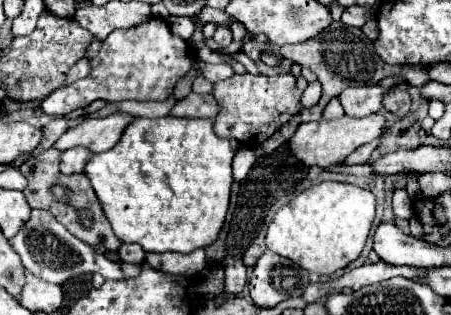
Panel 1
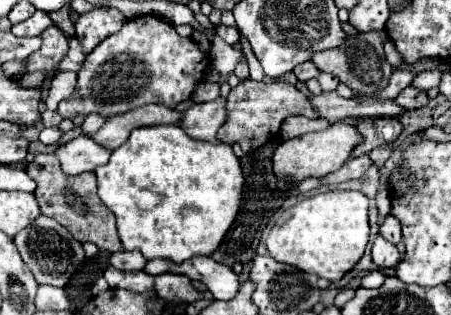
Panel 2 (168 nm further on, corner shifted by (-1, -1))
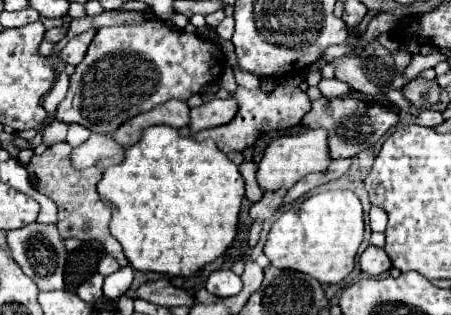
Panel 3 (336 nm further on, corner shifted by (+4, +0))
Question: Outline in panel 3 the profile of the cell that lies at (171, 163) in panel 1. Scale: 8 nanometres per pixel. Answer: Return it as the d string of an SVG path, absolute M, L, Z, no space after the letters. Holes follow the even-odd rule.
M149 126L141 140L125 148L121 164L109 166L97 184L101 200L113 210L111 234L123 246L129 264L141 272L169 276L191 276L213 262L233 242L239 224L239 208L245 194L245 182L239 166L227 158L213 140L197 142L183 130L171 126Z

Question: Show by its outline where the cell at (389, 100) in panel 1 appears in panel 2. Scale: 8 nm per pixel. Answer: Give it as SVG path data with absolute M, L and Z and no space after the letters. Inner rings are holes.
M406 87L396 99L394 99L398 105L402 105L404 109L420 109L420 107L424 107L424 105L428 105L428 95L424 93L424 91L420 91L420 89L416 89L416 87Z

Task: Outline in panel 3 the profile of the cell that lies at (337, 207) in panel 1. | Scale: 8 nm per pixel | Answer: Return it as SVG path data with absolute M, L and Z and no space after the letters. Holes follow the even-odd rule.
M351 190L319 192L285 210L273 222L265 242L265 256L277 268L309 274L323 284L337 284L353 270L363 234L361 202Z

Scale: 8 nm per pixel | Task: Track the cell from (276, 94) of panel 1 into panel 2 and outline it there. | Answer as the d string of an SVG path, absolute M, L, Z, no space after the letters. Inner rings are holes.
M252 79L242 81L238 87L230 91L226 111L228 111L228 119L218 129L218 135L216 135L218 141L228 145L238 143L242 145L242 149L250 147L250 153L262 147L266 141L270 141L278 133L286 117L304 115L308 119L318 119L318 111L312 107L310 99L304 93L300 93L294 85L284 81L280 83L264 83L264 81L252 81Z

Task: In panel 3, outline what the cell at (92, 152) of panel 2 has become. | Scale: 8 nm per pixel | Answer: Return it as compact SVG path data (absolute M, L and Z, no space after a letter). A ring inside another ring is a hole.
M91 134L87 142L71 150L71 164L77 170L83 168L109 168L123 160L123 146L119 146L109 134Z

